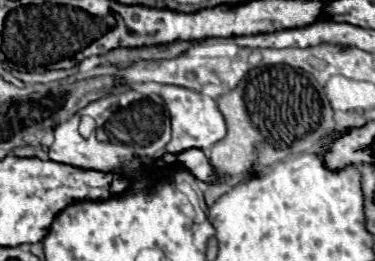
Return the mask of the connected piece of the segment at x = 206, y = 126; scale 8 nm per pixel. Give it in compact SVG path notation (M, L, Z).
M162 85L160 97L164 99L164 103L168 107L170 123L172 123L172 139L166 145L168 153L180 153L180 151L188 151L188 149L210 151L214 143L224 139L226 121L212 97L206 97L198 91L192 91L186 87L176 87L176 85Z

